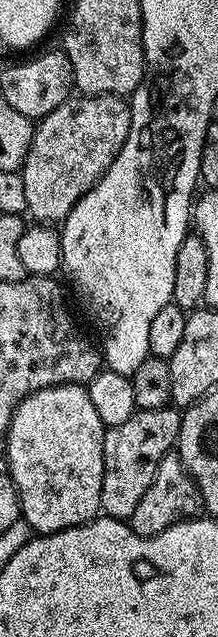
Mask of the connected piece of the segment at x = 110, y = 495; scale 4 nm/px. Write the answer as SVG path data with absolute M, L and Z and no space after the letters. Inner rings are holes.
M168 406L157 410L137 410L121 426L107 428L103 433L103 477L101 478L101 502L99 507L102 515L112 516L114 520L130 521L137 502L149 490L153 482L153 474L157 474L157 466L165 454L176 447L179 438L180 413Z

